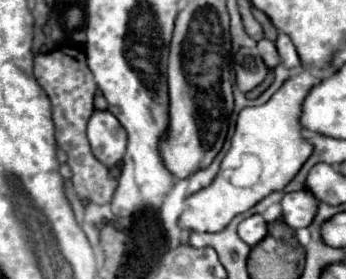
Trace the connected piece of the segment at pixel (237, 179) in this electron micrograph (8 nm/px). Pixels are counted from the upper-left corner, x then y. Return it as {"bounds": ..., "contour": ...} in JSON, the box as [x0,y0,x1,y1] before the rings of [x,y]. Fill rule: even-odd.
{"bounds":[179,71,319,243],"contour":[[[301,71],[299,75],[293,75],[289,81],[285,81],[265,105],[245,107],[239,113],[231,149],[225,155],[217,177],[209,187],[203,187],[185,199],[185,211],[179,217],[181,243],[187,243],[193,231],[217,233],[225,229],[235,215],[249,211],[269,193],[285,189],[285,185],[299,173],[313,151],[313,145],[301,135],[301,103],[309,89],[317,83],[319,79]]]}

